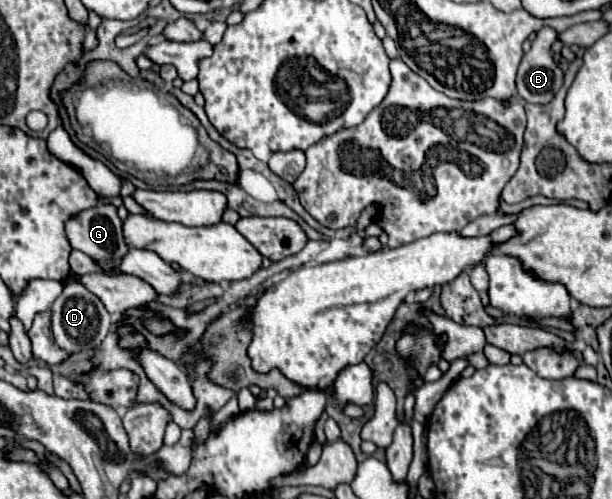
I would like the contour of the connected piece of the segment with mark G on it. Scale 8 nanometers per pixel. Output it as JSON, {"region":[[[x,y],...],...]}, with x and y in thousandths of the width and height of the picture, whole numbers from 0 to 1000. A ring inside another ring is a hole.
{"region":[[[163,409],[163,413],[134,421],[124,433],[118,433],[108,445],[108,473],[111,473],[118,497],[144,509],[170,545],[183,541],[183,537],[176,537],[176,521],[196,521],[196,513],[203,513],[203,505],[209,505],[209,493],[203,489],[203,473],[196,473],[196,437],[190,429],[190,417],[180,409],[176,413]],[[163,521],[170,521],[170,529],[163,529]]]}

